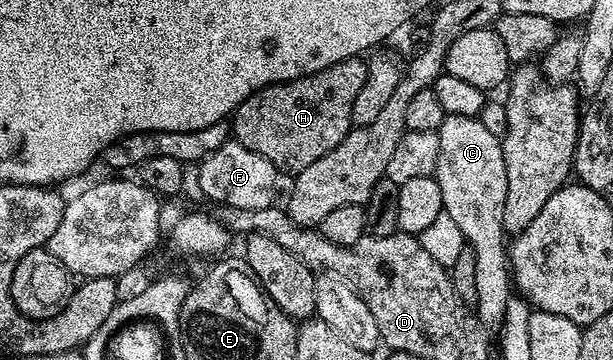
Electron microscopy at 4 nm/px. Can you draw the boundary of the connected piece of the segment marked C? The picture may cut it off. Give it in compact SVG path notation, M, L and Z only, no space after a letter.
M446 115L443 118L442 123L439 124L437 128L438 133L438 140L440 141L440 153L438 154L438 164L436 165L436 169L434 170L433 178L438 180L438 184L440 185L440 197L442 198L442 210L444 214L448 217L452 217L452 221L456 221L456 225L460 225L460 233L462 234L463 240L474 250L475 253L475 285L476 285L476 301L474 303L474 307L476 308L476 314L478 316L478 321L481 325L485 328L490 329L490 326L494 325L494 327L499 326L501 324L502 319L505 317L506 313L506 306L508 305L508 301L512 297L512 272L508 266L508 237L507 234L504 232L504 209L506 208L506 198L508 197L508 173L506 172L506 166L504 165L504 155L502 153L502 140L496 134L493 135L492 132L489 131L488 128L482 124L483 120L478 117L464 117L463 115Z

